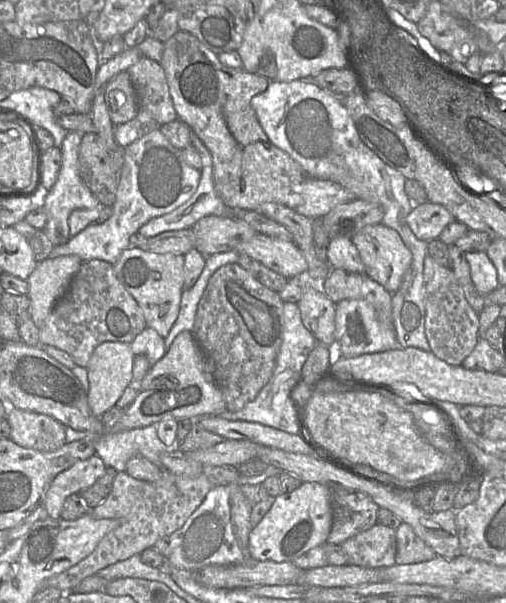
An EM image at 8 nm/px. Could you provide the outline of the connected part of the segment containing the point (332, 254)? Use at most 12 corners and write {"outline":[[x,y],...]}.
{"outline":[[351,239],[329,240],[330,267],[365,274]]}

